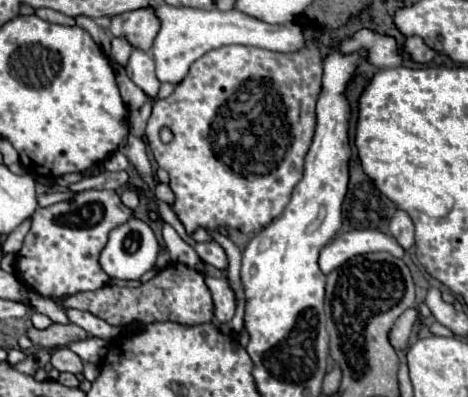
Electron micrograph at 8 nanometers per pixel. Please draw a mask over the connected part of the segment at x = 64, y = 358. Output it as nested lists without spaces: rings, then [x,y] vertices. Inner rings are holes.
[[[59,348],[53,356],[51,356],[51,364],[53,368],[57,368],[59,372],[71,372],[71,374],[81,374],[83,370],[83,360],[71,352],[69,348]]]

